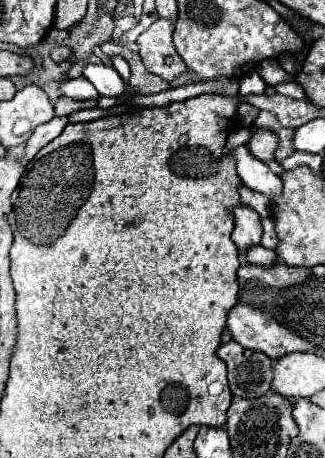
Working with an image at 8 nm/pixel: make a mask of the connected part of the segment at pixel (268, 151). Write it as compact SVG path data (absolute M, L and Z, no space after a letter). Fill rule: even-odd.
M258 128L248 142L250 154L262 162L272 162L276 148L278 148L278 136L274 132L262 130L262 128Z

